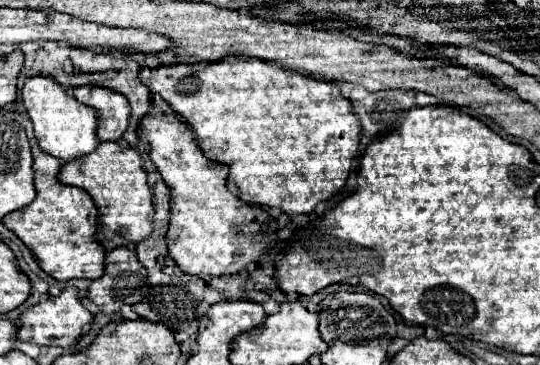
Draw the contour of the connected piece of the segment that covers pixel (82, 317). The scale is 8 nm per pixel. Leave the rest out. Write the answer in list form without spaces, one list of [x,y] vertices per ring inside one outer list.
[[[66,288],[62,290],[60,296],[50,296],[48,300],[28,308],[20,316],[20,330],[18,330],[18,340],[24,342],[34,342],[38,346],[60,346],[60,348],[72,348],[74,342],[78,342],[84,334],[84,326],[92,324],[92,314],[82,306],[80,302],[80,292],[76,288]]]

